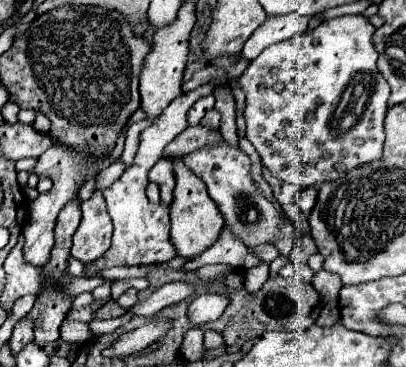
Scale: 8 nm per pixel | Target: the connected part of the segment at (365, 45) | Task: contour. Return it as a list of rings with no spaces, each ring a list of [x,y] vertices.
[[[339,16],[321,22],[319,28],[297,34],[265,48],[249,62],[239,82],[245,92],[247,138],[257,148],[265,168],[279,180],[303,186],[321,186],[351,172],[353,168],[381,158],[385,140],[385,114],[389,84],[377,70],[377,50],[371,42],[375,28],[365,16]]]

